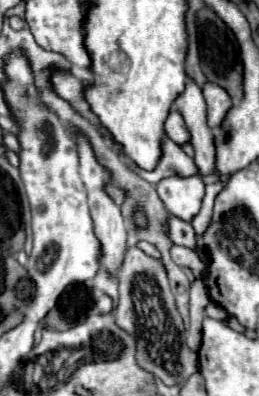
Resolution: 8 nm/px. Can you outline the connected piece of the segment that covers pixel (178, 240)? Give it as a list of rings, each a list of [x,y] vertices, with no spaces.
[[[170,216],[166,220],[166,228],[168,228],[168,236],[174,244],[180,244],[180,246],[186,246],[186,248],[196,246],[196,234],[194,234],[190,222],[184,222],[176,216]]]

